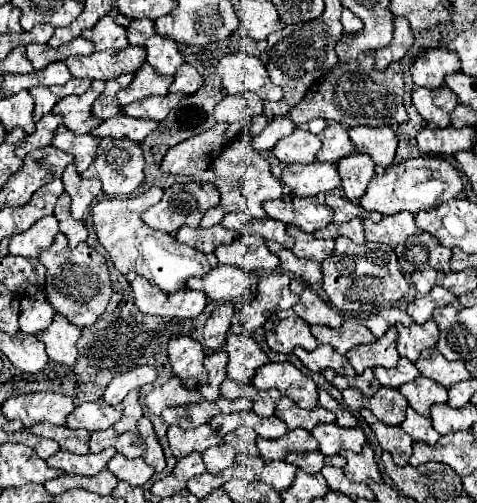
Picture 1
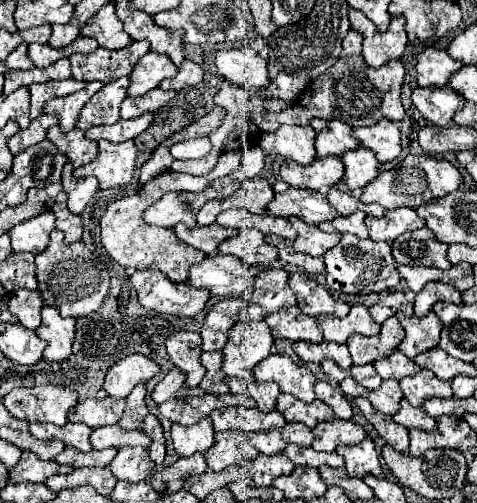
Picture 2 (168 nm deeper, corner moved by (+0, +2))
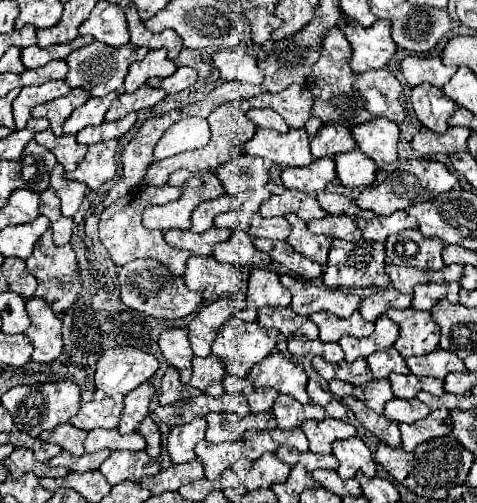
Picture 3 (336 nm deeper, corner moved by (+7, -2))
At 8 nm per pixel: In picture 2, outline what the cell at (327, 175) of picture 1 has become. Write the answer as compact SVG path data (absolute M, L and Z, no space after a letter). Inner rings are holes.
M336 156L316 158L308 166L300 166L292 160L286 160L280 168L280 176L290 186L320 190L320 188L330 188L342 180L344 164Z

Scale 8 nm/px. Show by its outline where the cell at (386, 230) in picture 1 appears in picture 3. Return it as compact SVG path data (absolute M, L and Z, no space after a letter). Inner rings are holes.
M393 212L391 216L375 216L371 220L357 218L355 222L359 224L363 238L373 242L383 242L391 234L397 234L407 228L417 228L417 220L411 218L407 212Z

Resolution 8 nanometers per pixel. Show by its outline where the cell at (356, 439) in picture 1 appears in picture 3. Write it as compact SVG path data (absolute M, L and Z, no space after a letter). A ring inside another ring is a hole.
M309 420L303 426L305 436L309 438L309 450L315 454L331 454L331 446L335 440L345 440L351 436L357 436L355 426L343 422L343 420Z

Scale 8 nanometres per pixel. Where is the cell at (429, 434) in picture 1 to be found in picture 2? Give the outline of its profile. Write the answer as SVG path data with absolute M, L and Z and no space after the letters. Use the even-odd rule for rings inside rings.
M406 398L400 400L400 410L392 416L398 424L406 428L422 428L422 430L432 430L436 426L436 420L424 412L422 406L412 406Z

